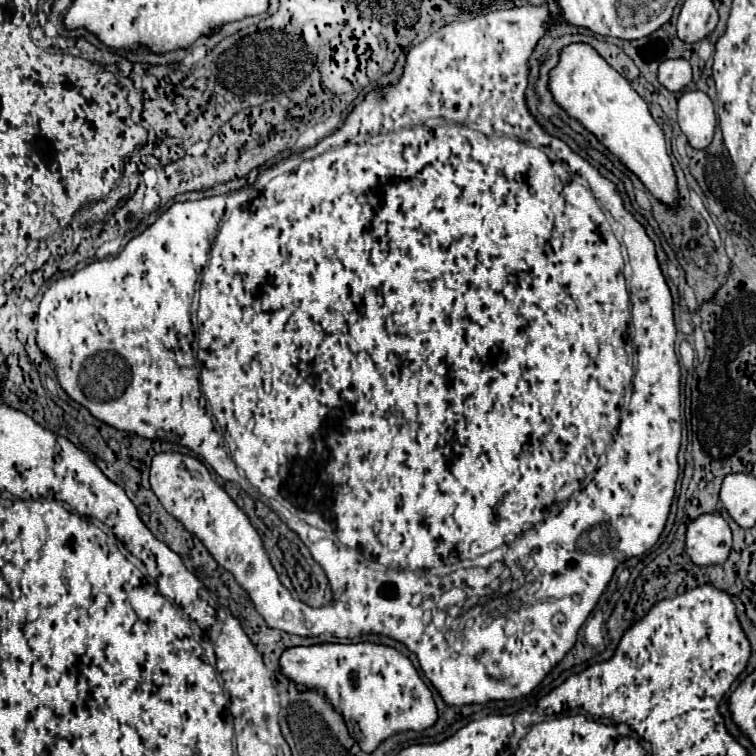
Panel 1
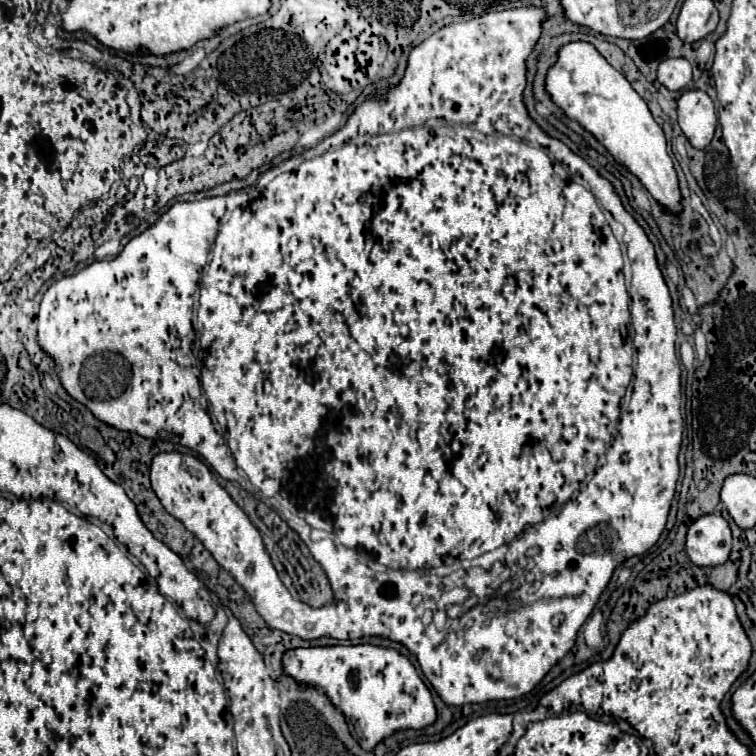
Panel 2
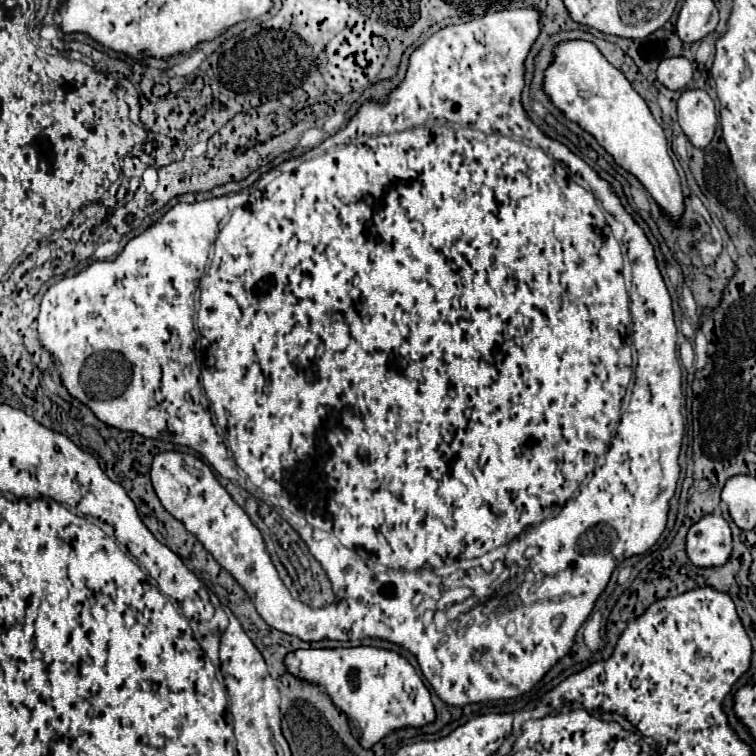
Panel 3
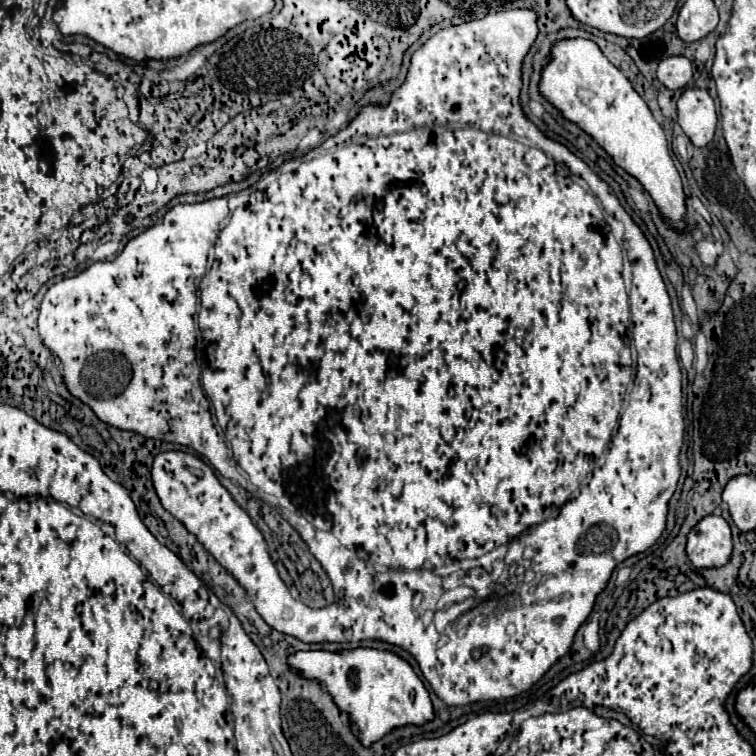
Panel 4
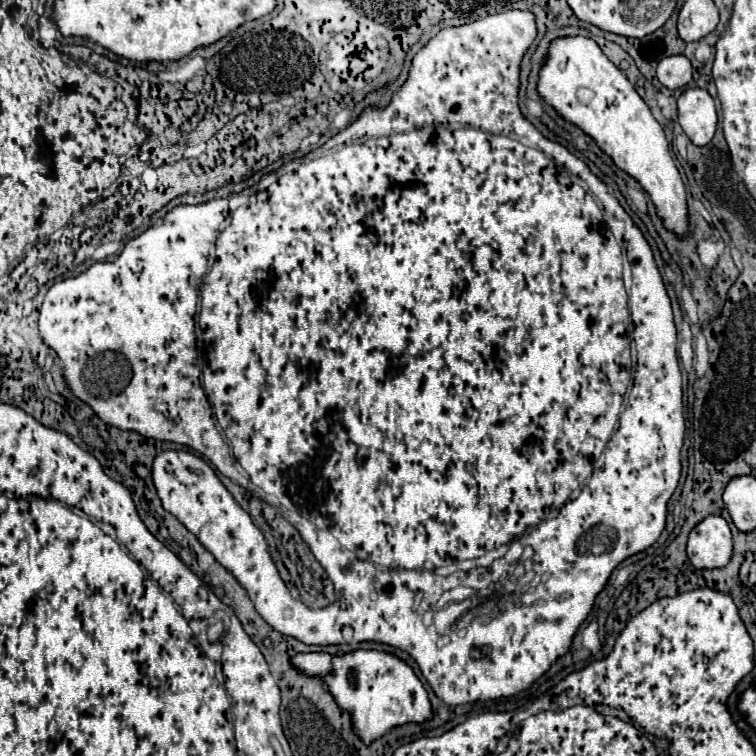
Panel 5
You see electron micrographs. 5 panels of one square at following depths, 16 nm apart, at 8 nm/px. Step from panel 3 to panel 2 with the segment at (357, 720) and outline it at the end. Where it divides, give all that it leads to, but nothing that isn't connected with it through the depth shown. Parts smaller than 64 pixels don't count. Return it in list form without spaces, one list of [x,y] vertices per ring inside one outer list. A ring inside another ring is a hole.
[[[372,644],[296,648],[284,654],[282,664],[296,680],[324,688],[332,704],[348,716],[350,732],[352,736],[356,734],[364,750],[372,750],[396,730],[420,730],[436,720],[430,690],[416,674],[410,660],[392,648],[378,648]]]

